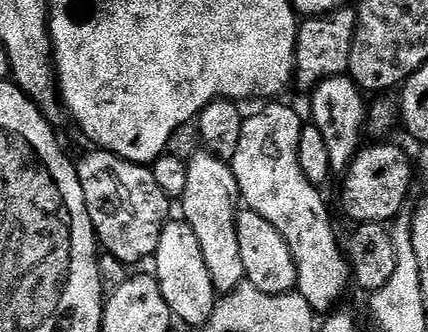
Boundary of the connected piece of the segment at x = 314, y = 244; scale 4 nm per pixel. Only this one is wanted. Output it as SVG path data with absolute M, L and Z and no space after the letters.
M267 103L260 113L255 113L246 118L241 131L241 144L237 146L237 155L233 155L230 167L237 179L239 197L242 204L252 209L261 219L273 223L277 231L289 243L289 251L293 255L293 263L297 267L297 283L295 289L309 303L309 307L315 309L316 314L326 315L336 308L335 305L347 293L347 284L352 284L351 267L345 256L344 246L339 245L339 237L331 226L331 213L323 202L323 197L316 186L305 179L305 171L301 171L301 163L297 155L297 147L301 143L301 131L303 130L304 118L299 118L295 109L287 105L275 105L279 103Z

